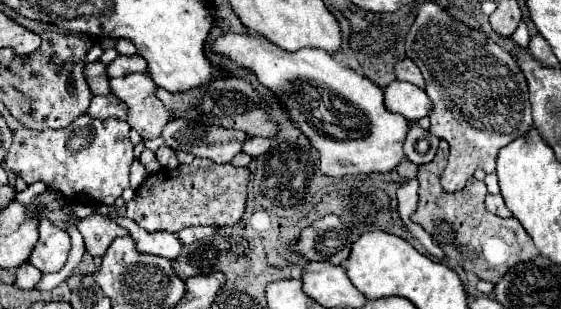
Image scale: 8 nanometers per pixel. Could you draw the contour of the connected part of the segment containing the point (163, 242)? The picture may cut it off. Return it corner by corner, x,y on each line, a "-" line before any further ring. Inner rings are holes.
110,205
110,219
114,219
120,227
126,227
130,231
130,237
136,241
136,249
142,253
152,253
152,255
160,255
166,259
176,259
182,251
182,243
174,233
148,233
144,229
140,229
136,223
132,223
128,217
120,217
116,215
114,205

